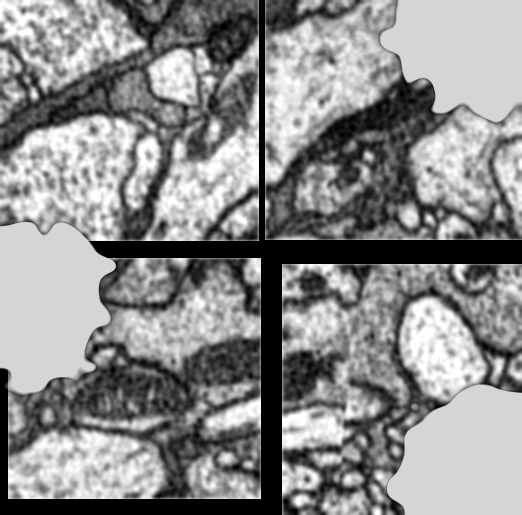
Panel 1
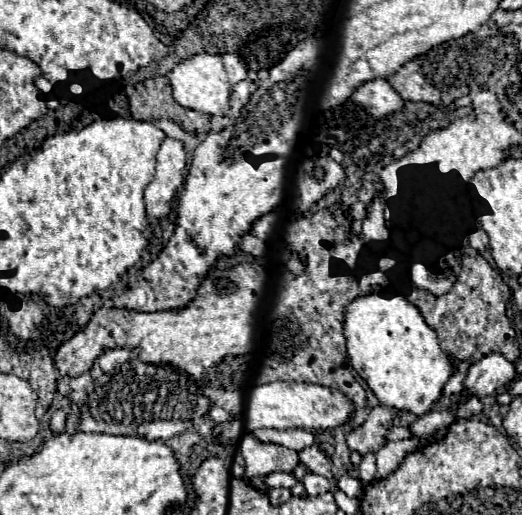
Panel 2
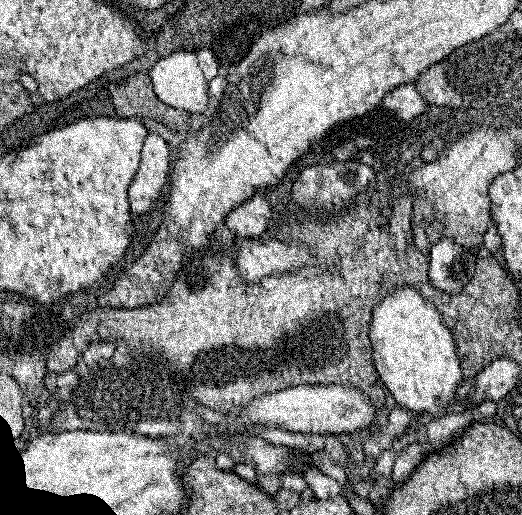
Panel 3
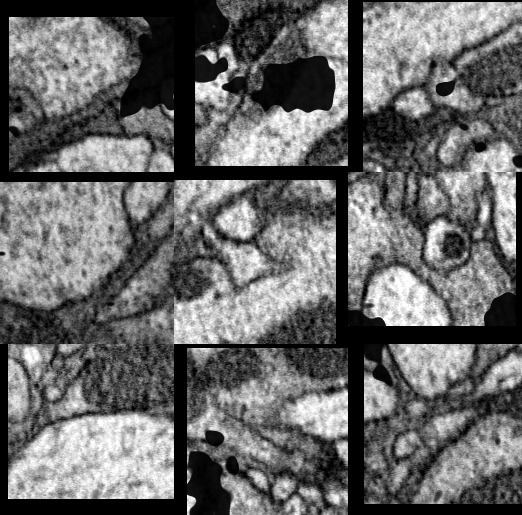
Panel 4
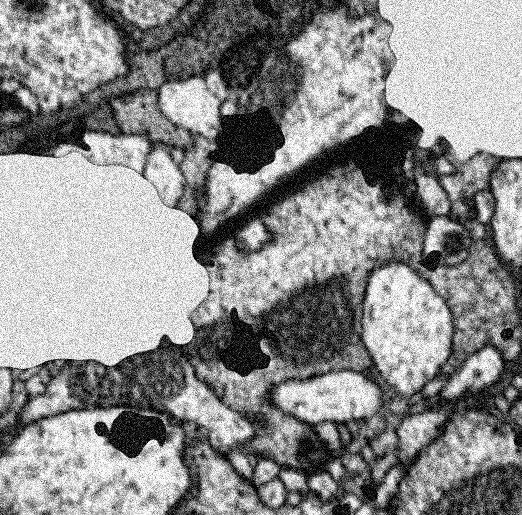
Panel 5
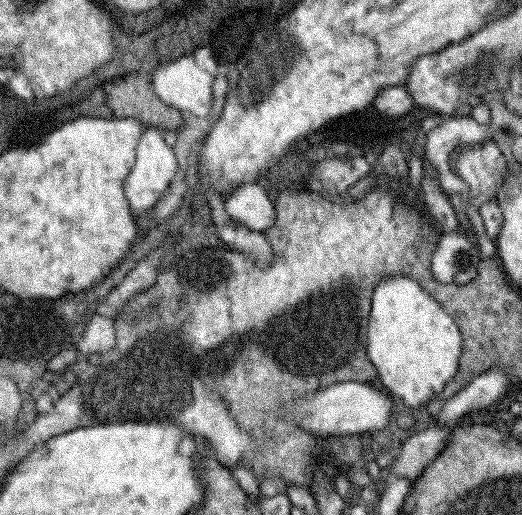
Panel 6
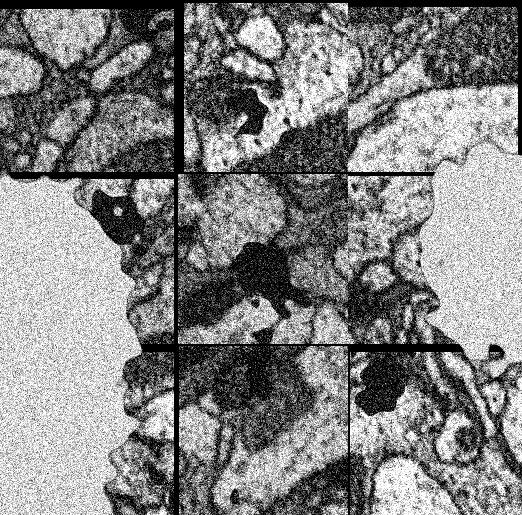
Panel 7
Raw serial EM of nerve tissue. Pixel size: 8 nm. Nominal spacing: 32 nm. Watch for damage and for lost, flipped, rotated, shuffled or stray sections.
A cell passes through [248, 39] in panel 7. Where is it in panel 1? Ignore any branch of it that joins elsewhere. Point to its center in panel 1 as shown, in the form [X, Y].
[243, 221]

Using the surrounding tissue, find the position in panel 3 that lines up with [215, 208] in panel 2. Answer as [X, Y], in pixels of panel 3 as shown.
[196, 205]

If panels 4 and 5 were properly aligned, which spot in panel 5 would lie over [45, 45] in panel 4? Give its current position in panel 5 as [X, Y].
[41, 37]

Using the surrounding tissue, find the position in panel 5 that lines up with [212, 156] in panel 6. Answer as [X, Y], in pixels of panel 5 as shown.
[222, 178]

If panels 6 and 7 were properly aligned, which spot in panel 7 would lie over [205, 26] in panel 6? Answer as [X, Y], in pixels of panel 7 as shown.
[210, 371]

